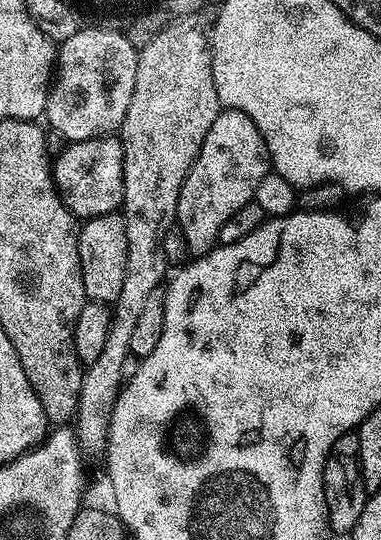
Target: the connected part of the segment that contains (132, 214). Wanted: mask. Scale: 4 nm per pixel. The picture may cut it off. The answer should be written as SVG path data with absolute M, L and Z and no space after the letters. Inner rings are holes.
M198 19L177 20L165 26L139 52L136 77L132 103L128 103L128 111L120 126L124 151L124 195L120 212L126 221L128 235L124 287L120 287L120 295L112 303L104 348L96 363L85 366L78 416L72 422L80 453L86 459L101 458L105 454L112 411L128 373L126 357L131 356L132 330L148 303L148 295L160 288L168 277L168 266L161 249L162 237L175 224L184 179L194 166L200 147L220 112L216 83L212 79L210 37L207 26L205 29Z

